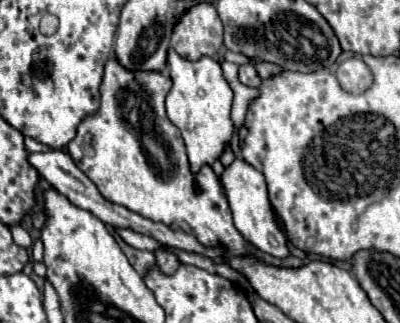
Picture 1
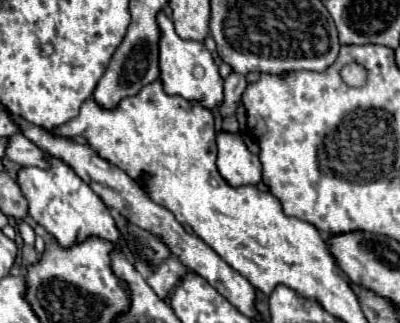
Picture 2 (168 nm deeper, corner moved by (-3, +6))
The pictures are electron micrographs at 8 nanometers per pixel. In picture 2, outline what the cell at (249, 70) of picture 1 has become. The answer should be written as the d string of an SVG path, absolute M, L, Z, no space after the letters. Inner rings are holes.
M232 72L226 80L224 80L224 104L220 108L220 116L226 118L226 116L232 116L238 102L240 102L240 96L246 88L246 76L244 74L236 74Z

